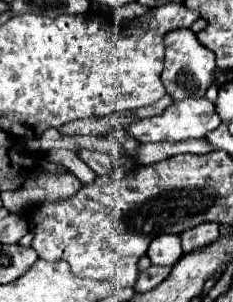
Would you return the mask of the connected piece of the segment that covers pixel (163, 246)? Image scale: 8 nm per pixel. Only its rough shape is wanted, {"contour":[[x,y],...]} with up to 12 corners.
{"contour":[[159,234],[147,250],[151,264],[173,266],[181,238]]}

